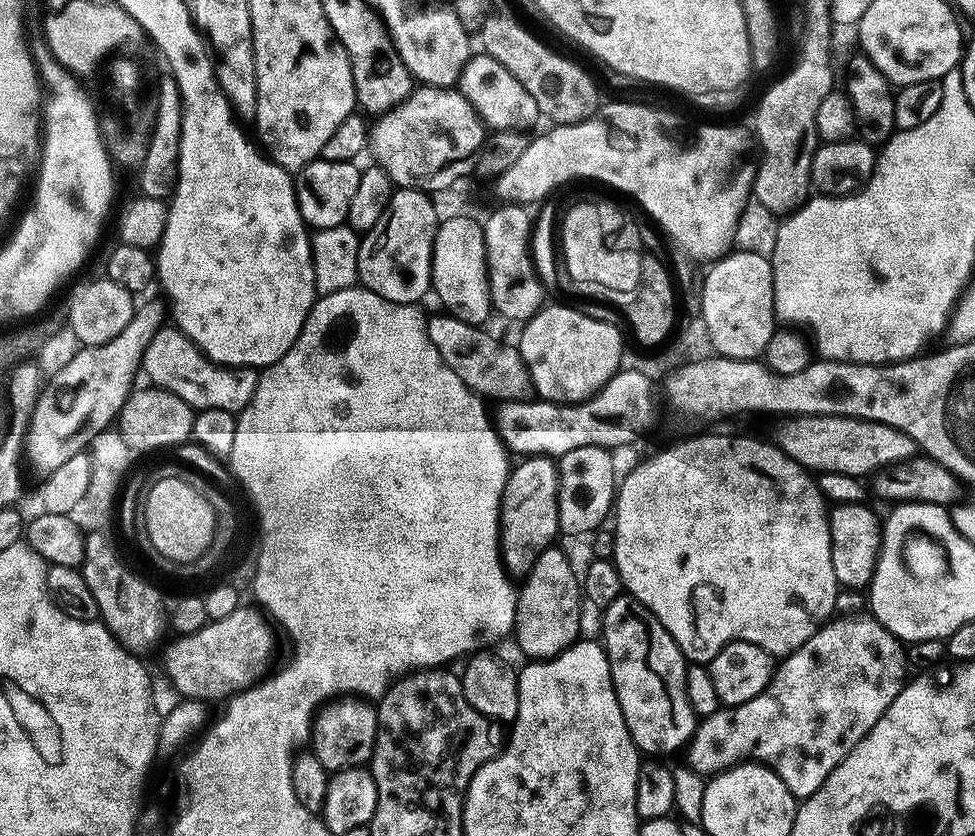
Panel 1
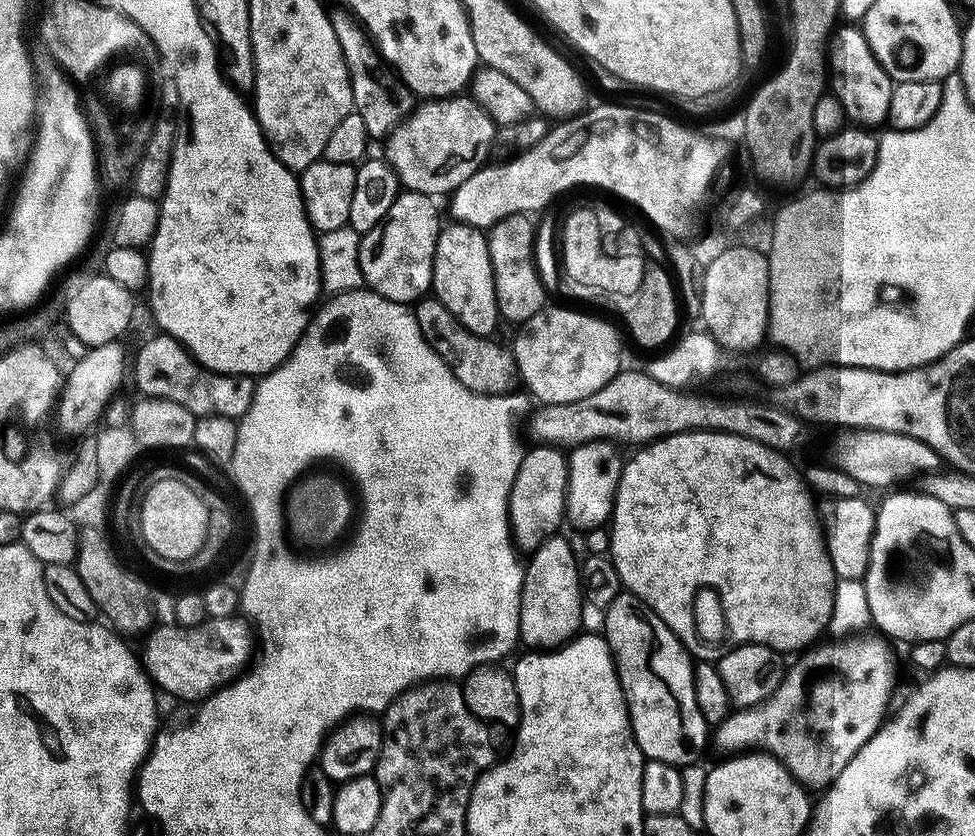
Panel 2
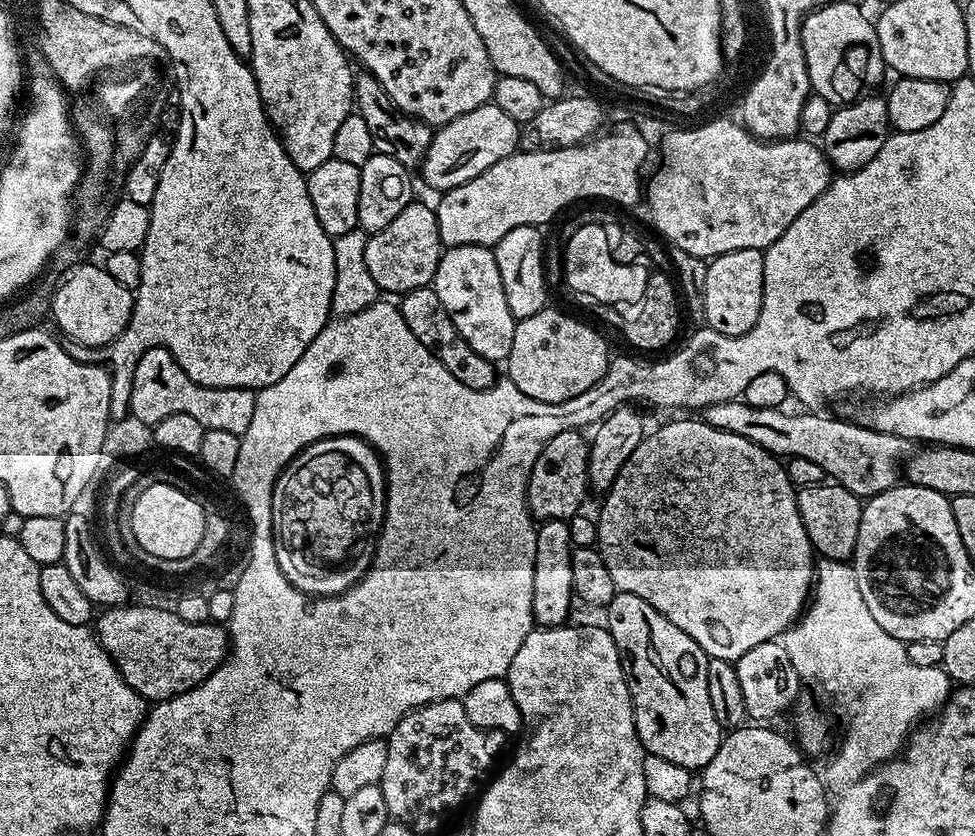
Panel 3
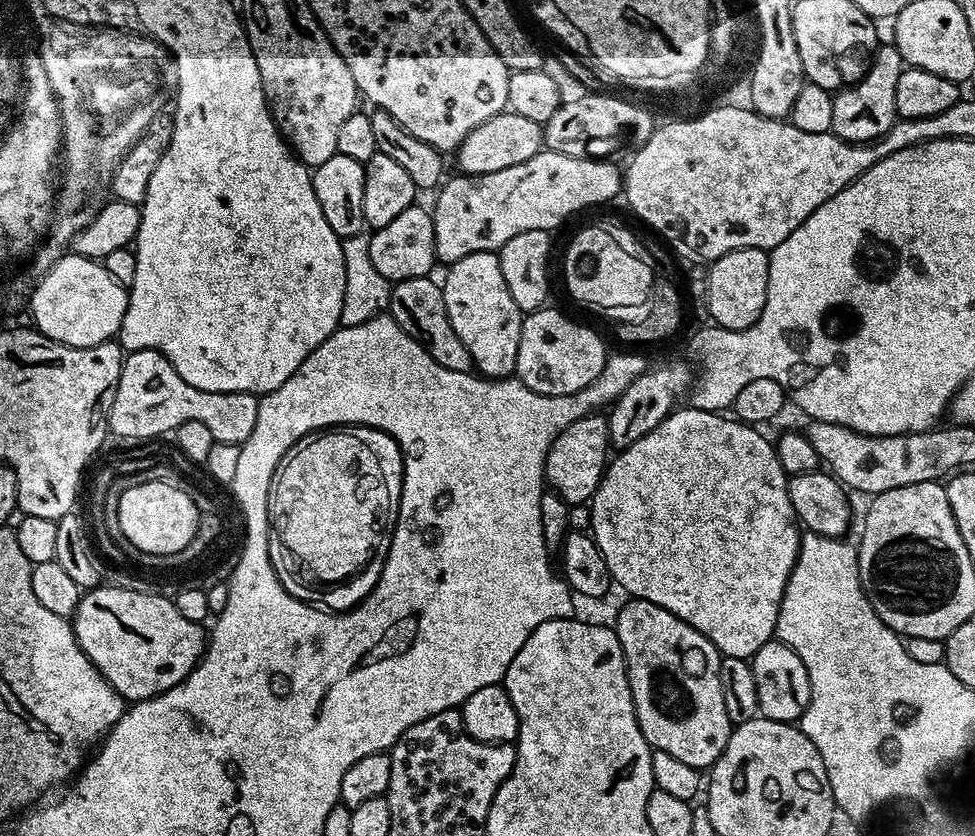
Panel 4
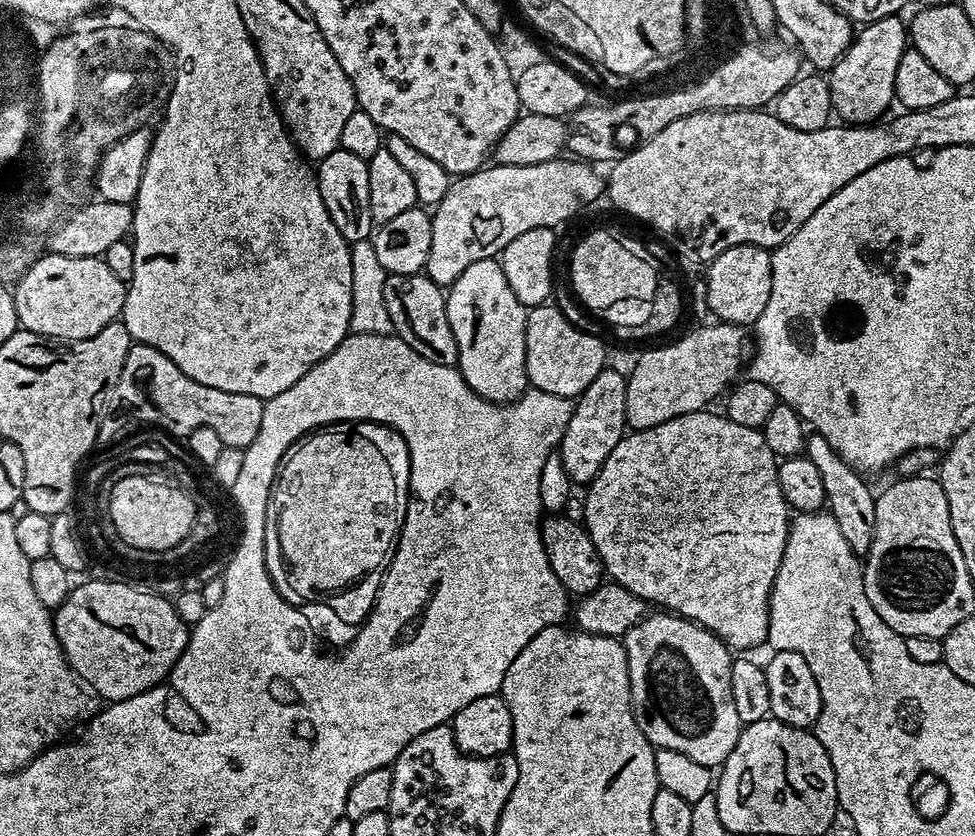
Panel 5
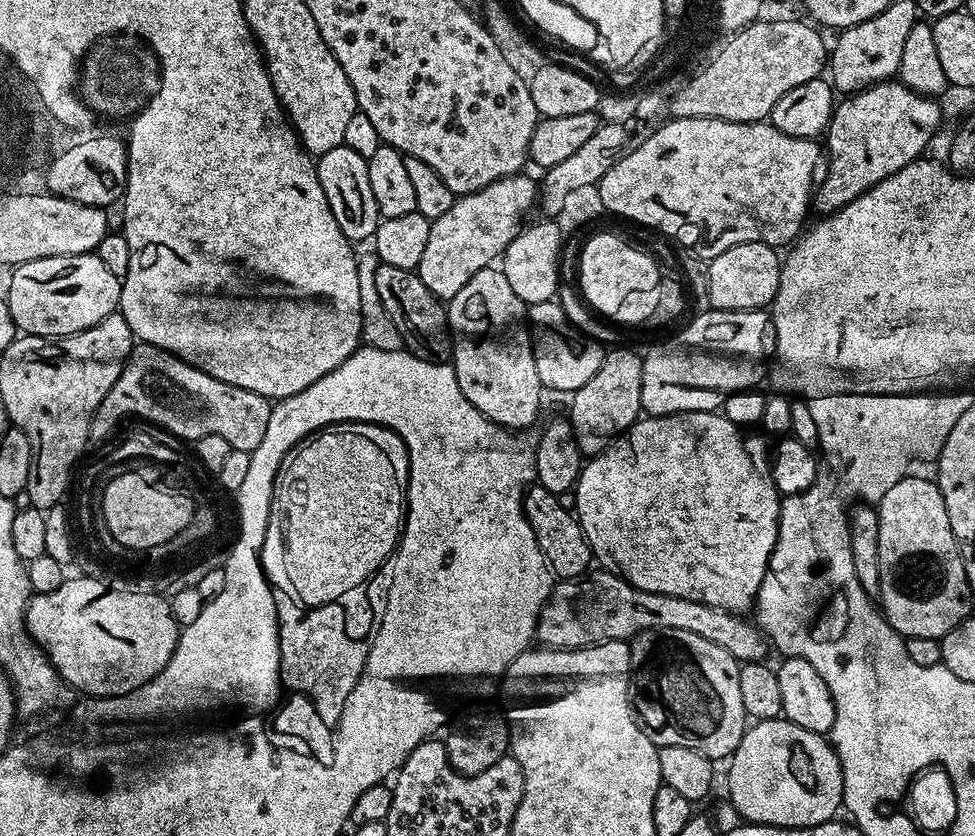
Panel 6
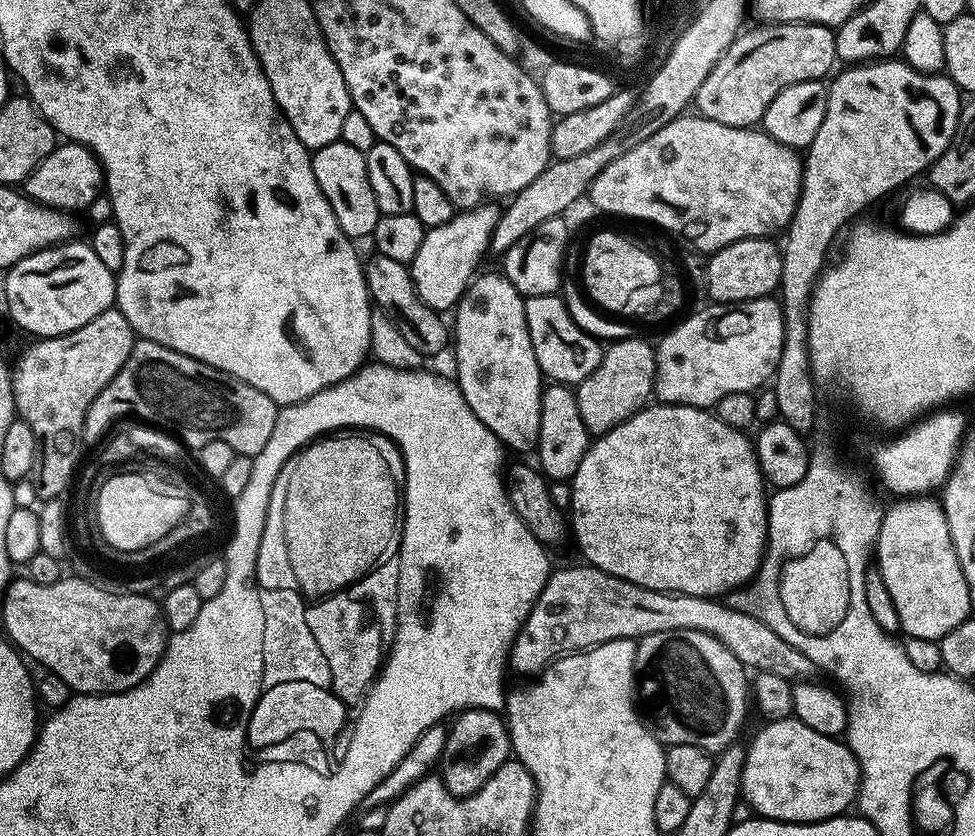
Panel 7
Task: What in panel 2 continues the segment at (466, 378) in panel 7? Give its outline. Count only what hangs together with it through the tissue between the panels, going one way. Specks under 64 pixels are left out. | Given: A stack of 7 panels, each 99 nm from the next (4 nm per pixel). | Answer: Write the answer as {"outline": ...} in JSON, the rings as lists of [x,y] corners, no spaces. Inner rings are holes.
{"outline":[[[455,222],[445,223],[440,230],[440,237],[436,243],[436,249],[434,250],[434,266],[432,267],[432,287],[431,291],[434,293],[435,299],[442,302],[442,306],[446,306],[446,310],[450,310],[450,314],[454,314],[454,318],[458,318],[458,322],[466,330],[470,330],[476,336],[491,337],[492,332],[496,328],[496,323],[501,323],[502,317],[498,310],[498,302],[496,301],[496,291],[494,290],[494,270],[490,266],[490,250],[488,249],[487,235],[481,229],[470,226],[469,224],[457,224]]]}

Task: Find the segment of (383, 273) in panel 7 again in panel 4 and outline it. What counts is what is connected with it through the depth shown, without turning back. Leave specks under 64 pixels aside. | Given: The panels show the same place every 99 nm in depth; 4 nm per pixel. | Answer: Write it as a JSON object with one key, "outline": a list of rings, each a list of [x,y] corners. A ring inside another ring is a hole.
{"outline":[[[427,275],[395,281],[391,285],[387,306],[390,319],[398,322],[398,326],[406,330],[406,334],[414,338],[416,344],[421,344],[425,352],[430,354],[430,358],[438,362],[438,366],[446,366],[446,370],[471,373],[474,365],[470,358],[470,350],[466,350],[466,346],[462,346],[462,338],[454,334],[450,326],[450,318],[446,314],[444,289],[437,281],[435,284],[432,279],[431,275]]]}

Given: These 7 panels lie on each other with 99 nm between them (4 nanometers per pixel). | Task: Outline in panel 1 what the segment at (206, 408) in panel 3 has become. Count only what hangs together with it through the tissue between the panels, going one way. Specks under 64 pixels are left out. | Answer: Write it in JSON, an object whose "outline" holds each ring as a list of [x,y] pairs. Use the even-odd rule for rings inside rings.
{"outline":[[[165,326],[158,330],[158,334],[154,334],[154,342],[146,346],[142,372],[148,375],[149,385],[173,392],[194,410],[213,408],[233,414],[239,414],[248,407],[256,392],[258,379],[255,368],[216,363],[187,333],[175,326]]]}

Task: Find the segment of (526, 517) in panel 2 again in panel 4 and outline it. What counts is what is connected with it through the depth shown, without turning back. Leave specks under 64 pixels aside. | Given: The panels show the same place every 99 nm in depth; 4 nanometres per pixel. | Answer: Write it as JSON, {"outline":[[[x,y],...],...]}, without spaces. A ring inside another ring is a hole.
{"outline":[[[593,414],[578,418],[578,422],[570,422],[558,438],[550,446],[544,463],[544,479],[547,487],[556,495],[565,500],[569,506],[574,504],[588,504],[600,479],[604,477],[606,456],[604,451],[609,451],[608,421],[603,415]]]}

